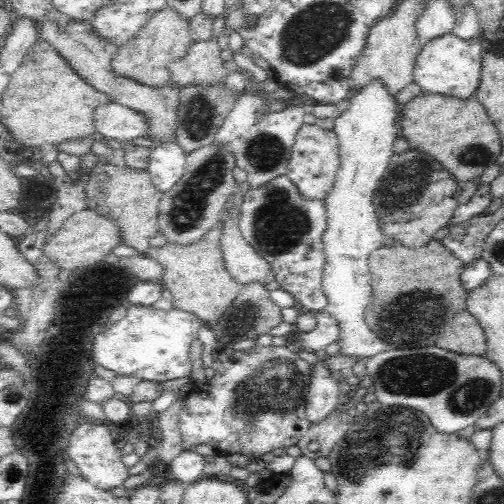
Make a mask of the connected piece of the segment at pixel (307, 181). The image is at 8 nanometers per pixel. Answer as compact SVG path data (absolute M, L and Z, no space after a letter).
M304 123L298 130L292 160L285 175L296 188L302 202L324 201L332 191L339 167L339 142L335 132L316 124Z

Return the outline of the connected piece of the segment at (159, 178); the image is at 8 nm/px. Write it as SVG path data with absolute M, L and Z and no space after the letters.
M176 142L152 149L147 174L158 193L168 193L185 174L185 156Z

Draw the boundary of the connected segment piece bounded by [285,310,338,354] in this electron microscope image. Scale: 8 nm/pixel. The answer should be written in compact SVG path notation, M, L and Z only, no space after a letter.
M324 310L313 312L316 326L310 332L293 331L288 337L285 347L292 352L308 352L321 354L323 348L337 340L338 324Z

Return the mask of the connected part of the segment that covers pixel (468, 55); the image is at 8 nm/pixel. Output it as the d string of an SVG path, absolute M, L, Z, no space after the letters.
M451 34L440 36L420 50L414 66L414 82L426 95L438 95L452 100L468 100L476 94L482 78L484 45L480 39L460 40Z

